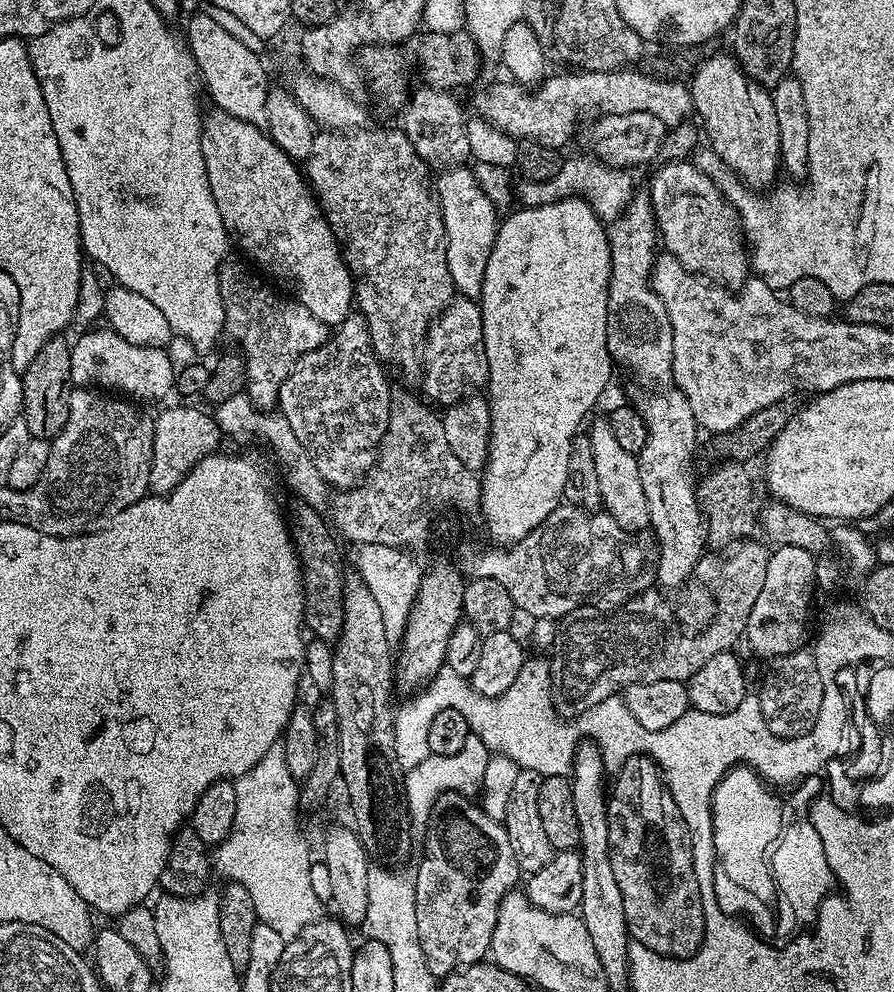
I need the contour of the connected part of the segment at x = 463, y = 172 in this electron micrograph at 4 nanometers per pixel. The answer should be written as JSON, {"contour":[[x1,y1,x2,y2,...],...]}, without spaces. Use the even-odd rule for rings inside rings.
{"contour":[[471,167,446,168,437,176,440,177,437,180,435,177,434,191,440,201,440,213,446,230,446,262,450,278,461,297,476,298,482,290,482,278,486,278,486,262,490,262,490,250,494,250,498,209,490,202,490,198,486,198]]}

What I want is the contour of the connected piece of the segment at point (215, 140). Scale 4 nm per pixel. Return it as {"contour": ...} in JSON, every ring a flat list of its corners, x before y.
{"contour":[[212,110,209,116,207,113,202,123,201,148,206,177,229,237,261,273,269,272,274,279,292,284,291,295,302,306,306,306,310,314,314,314,325,325,340,324,346,310,354,307,354,281,348,271,348,263,340,252,340,243,332,233,332,227,324,217,301,165,290,159,263,127,219,110]]}

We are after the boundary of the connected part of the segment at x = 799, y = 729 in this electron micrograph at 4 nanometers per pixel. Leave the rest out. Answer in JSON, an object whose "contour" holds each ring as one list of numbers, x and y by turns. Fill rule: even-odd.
{"contour":[[808,648,778,655,768,663,768,672,758,690,762,716,774,736,800,737,808,732,818,718,822,698,826,695,826,680,818,668,815,653]]}

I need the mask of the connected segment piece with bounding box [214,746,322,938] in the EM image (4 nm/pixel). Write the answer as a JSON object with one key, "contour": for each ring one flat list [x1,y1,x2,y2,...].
{"contour":[[277,746,269,750,247,774,239,777,235,785,234,826,226,839,215,845,215,871,219,875,221,872,225,881,241,884,250,890,259,923,268,924,276,928,278,934,291,938,322,916,320,896,312,885,312,852,300,833,300,820,296,817,300,808,300,784,290,774,290,766,286,766,283,747]]}

